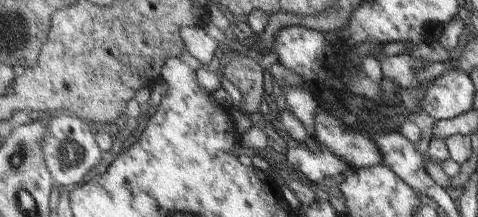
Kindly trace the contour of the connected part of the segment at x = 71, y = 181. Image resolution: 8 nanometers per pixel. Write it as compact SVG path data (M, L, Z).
M51 114L45 115L49 118L49 129L41 142L41 150L44 159L52 172L53 179L61 189L72 191L79 185L84 184L88 174L102 162L102 150L98 145L97 136L92 132L86 120L76 115Z

